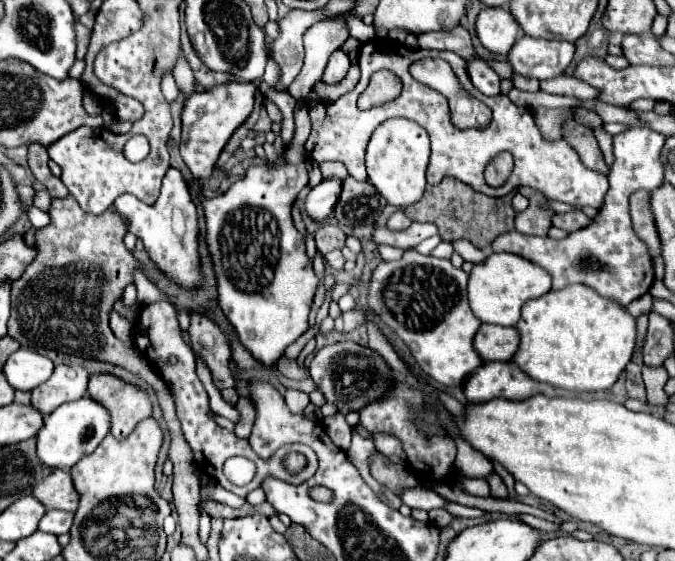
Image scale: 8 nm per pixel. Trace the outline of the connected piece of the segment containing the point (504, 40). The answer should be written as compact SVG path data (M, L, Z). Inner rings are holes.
M486 7L476 19L476 35L490 53L508 55L516 43L518 27L506 9Z

